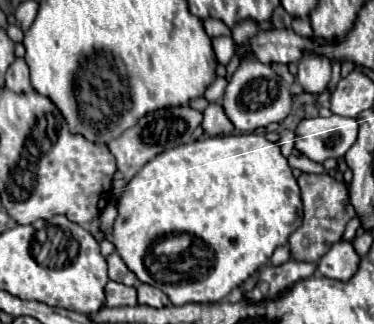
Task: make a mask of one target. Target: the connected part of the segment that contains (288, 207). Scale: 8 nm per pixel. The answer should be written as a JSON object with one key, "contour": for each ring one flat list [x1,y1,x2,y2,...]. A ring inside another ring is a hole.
{"contour":[[236,134,236,136,206,136,192,144,182,144,178,148,158,154,154,160,144,164,144,168,128,182,126,192,118,202,118,218,112,230,112,242,126,262,126,266,136,274,140,282,160,288,172,304,182,306,188,302,208,304,224,300,234,288,238,288,250,274,258,272,270,262,272,252,278,246,286,246,288,238,302,224,302,200,296,178,288,160,280,154,280,146,266,140,260,134],[170,234,190,234,202,240,210,250,202,250,202,262,196,268,184,272,182,278,158,278,148,272,144,256,148,248,162,236]]}

